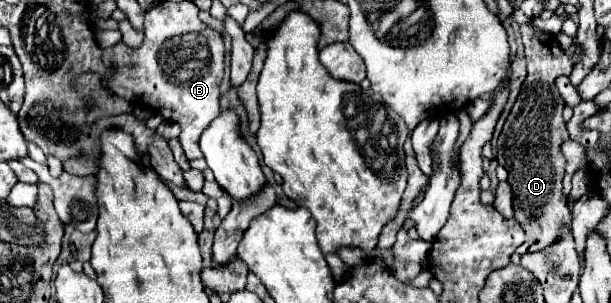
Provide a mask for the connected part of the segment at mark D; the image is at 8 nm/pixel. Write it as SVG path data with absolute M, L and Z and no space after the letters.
M522 25L522 43L526 47L528 77L524 81L524 87L518 95L518 101L512 107L512 111L504 123L504 129L498 137L498 143L496 143L496 161L508 171L508 183L514 191L514 217L526 233L526 241L516 249L518 255L536 253L536 251L546 249L546 245L552 245L554 241L558 241L564 235L560 231L562 225L572 225L572 215L570 215L570 209L566 205L566 195L562 193L566 159L560 151L562 141L568 139L568 131L566 131L566 123L562 119L564 99L560 97L560 93L556 89L556 79L560 75L572 73L572 61L568 59L568 55L562 53L560 45L556 43L556 37L552 37L548 33L540 33L530 25Z

